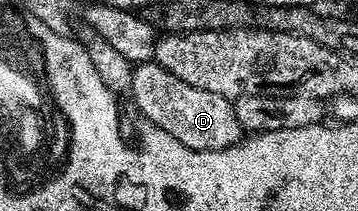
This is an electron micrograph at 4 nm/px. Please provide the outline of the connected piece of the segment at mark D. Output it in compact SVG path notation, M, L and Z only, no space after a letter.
M154 61L138 62L134 66L129 95L133 97L136 107L141 111L146 122L161 127L161 131L169 131L169 135L173 135L177 143L185 143L185 147L190 149L217 151L230 145L238 145L244 136L245 131L237 123L232 98L213 95L213 91L205 91L201 87L189 87L185 79L177 79L177 75L165 71L165 67L161 67Z

